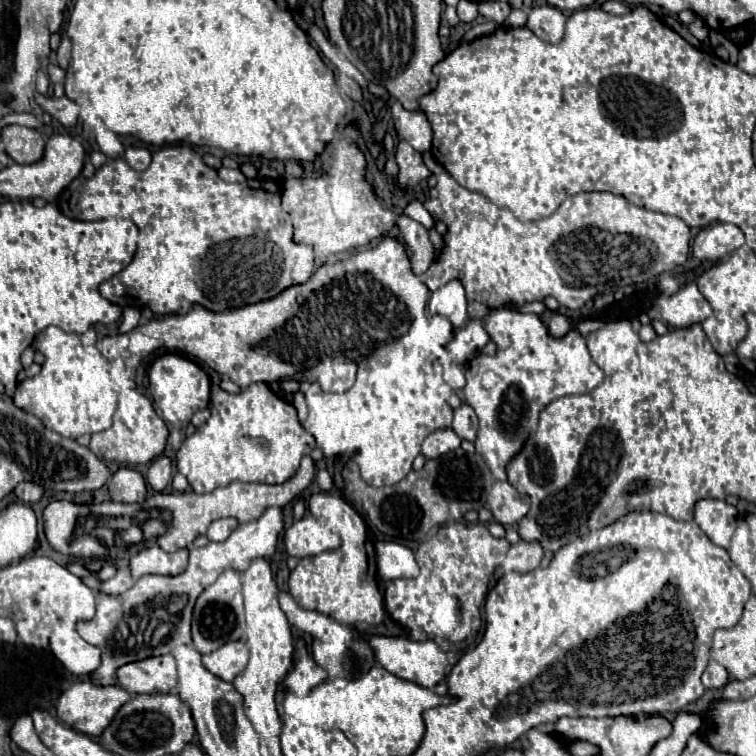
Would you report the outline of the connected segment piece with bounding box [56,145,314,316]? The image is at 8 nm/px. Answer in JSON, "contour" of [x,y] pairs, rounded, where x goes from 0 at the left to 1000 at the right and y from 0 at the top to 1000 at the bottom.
{"contour":[[[220,192],[208,196],[201,201],[201,212],[198,220],[188,228],[180,228],[175,225],[164,209],[151,209],[151,212],[143,212],[135,222],[130,222],[124,228],[122,235],[111,235],[111,233],[103,233],[101,238],[95,238],[95,243],[79,257],[77,262],[77,272],[85,278],[87,286],[98,288],[98,291],[138,291],[143,288],[146,283],[148,286],[156,286],[156,288],[169,288],[175,291],[180,299],[183,299],[183,331],[180,331],[180,339],[177,344],[161,357],[156,360],[153,365],[148,365],[146,370],[135,373],[132,376],[132,389],[148,399],[148,402],[156,402],[156,405],[177,405],[183,407],[185,405],[196,405],[204,415],[214,418],[214,415],[246,415],[257,402],[265,402],[267,405],[267,386],[278,394],[278,402],[275,405],[278,410],[283,410],[286,405],[291,405],[291,399],[310,399],[310,405],[325,405],[325,402],[333,402],[333,399],[347,399],[347,397],[357,397],[357,394],[365,394],[370,386],[376,386],[378,381],[384,378],[392,378],[392,376],[405,376],[415,360],[415,333],[413,333],[413,325],[402,325],[402,323],[389,323],[386,320],[386,291],[384,286],[370,275],[370,243],[362,241],[362,238],[347,238],[347,235],[336,235],[336,238],[325,238],[320,243],[302,243],[296,241],[288,228],[278,220],[270,217],[267,206],[259,204],[254,196],[249,196],[245,192]]]}

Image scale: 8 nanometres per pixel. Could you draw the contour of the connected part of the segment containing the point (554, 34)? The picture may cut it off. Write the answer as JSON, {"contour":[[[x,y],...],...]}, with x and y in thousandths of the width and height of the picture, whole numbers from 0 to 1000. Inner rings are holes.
{"contour":[[[706,8],[698,16],[696,37],[701,37],[712,50],[728,58],[738,58],[746,48],[749,21],[733,8]]]}

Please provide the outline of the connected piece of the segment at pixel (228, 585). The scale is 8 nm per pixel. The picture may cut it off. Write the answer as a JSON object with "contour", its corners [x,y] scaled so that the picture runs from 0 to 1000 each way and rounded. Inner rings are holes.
{"contour":[[[299,754],[259,794],[254,817],[254,852],[265,865],[275,865],[304,847],[315,847],[320,841],[320,831],[323,831],[323,802],[320,802],[317,757]]]}

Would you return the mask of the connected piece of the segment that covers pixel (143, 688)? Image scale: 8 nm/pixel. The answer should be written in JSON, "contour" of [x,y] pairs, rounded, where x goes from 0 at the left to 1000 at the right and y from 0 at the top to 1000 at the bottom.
{"contour":[[[225,865],[217,868],[198,868],[196,873],[183,873],[175,878],[164,878],[153,884],[153,899],[156,905],[175,915],[175,918],[209,918],[209,915],[225,915],[233,907],[233,876]]]}

